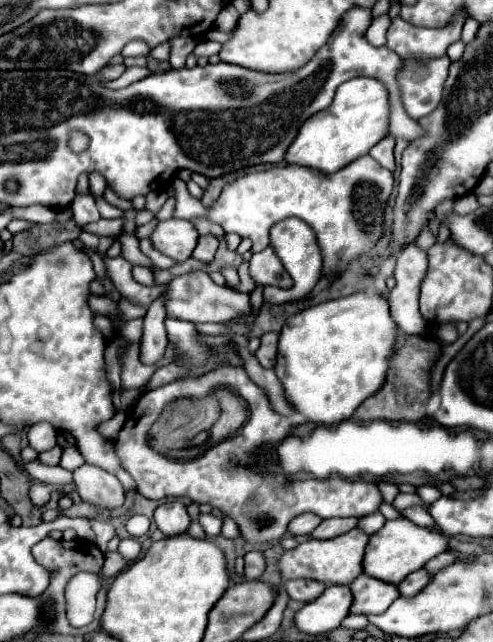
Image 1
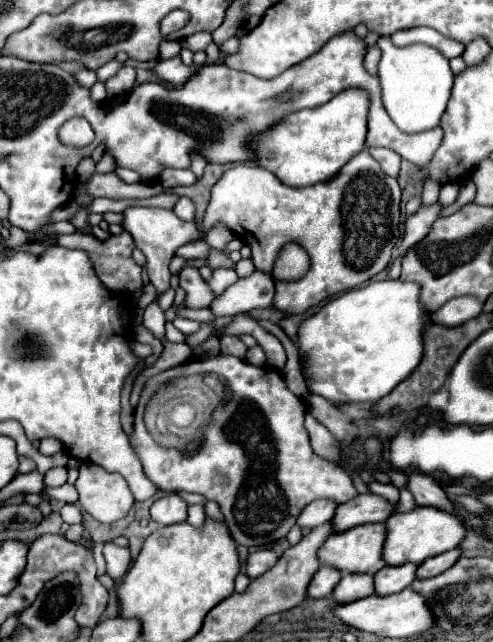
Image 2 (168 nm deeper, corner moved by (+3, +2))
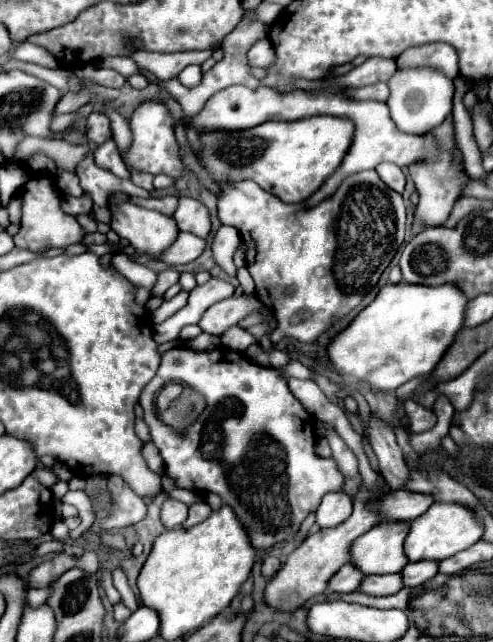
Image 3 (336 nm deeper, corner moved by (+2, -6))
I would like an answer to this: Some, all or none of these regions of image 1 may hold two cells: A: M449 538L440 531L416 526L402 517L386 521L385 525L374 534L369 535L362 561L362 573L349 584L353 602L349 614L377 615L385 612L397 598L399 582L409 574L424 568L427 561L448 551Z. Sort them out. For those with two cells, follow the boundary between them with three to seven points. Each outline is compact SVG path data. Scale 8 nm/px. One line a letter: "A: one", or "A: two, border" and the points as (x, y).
A: two, border (361, 573), (369, 574), (382, 581), (393, 582), (397, 585)

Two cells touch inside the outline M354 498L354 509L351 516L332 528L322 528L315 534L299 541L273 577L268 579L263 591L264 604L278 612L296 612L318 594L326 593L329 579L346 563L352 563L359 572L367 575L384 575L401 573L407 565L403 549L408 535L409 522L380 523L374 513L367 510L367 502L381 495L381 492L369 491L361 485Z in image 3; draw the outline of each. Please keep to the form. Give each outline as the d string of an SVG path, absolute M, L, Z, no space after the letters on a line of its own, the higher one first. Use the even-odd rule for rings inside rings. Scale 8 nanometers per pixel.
M363 485L358 491L354 498L352 514L345 522L332 528L322 528L315 534L308 534L305 540L297 543L301 546L297 546L287 556L287 562L284 558L279 571L268 579L263 591L263 601L269 608L278 612L296 612L313 596L326 593L329 579L338 572L341 566L350 563L350 547L355 538L362 536L379 522L374 513L367 510L367 502L370 502L371 498L380 496L381 492L369 491Z
M378 522L355 538L350 547L350 563L364 576L401 573L408 563L403 549L408 530L409 522Z

